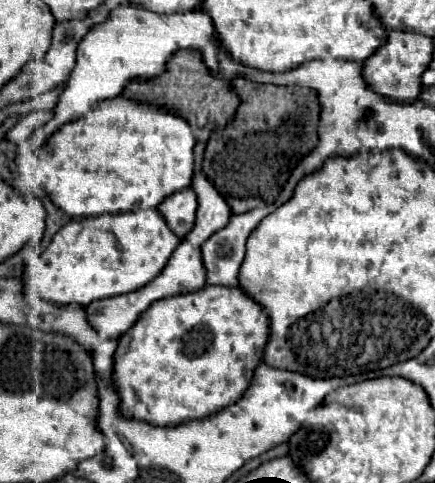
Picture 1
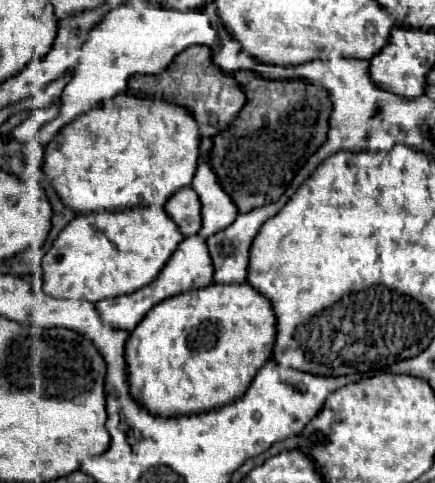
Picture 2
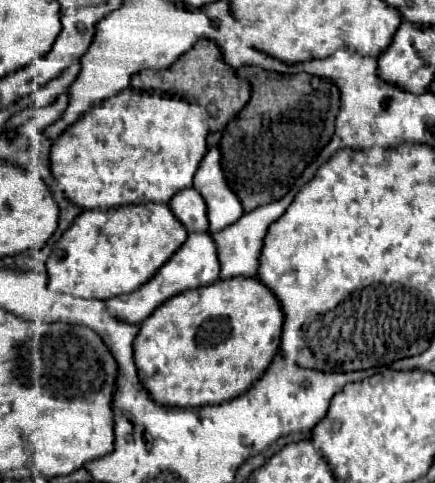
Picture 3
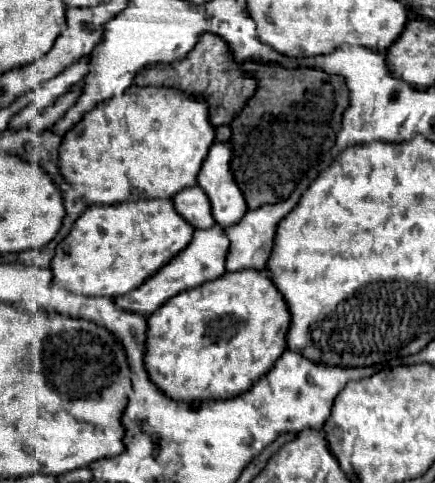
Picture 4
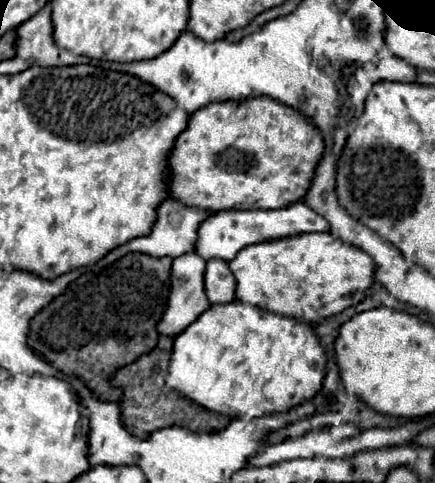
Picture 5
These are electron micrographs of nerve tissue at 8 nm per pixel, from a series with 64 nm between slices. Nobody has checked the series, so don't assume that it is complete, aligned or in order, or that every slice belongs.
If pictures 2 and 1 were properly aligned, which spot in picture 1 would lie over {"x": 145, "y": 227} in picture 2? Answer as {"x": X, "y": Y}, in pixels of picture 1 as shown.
{"x": 145, "y": 227}

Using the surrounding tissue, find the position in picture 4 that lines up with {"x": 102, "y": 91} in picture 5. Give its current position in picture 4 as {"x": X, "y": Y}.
{"x": 383, "y": 334}

